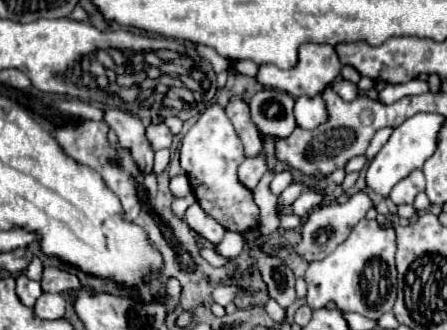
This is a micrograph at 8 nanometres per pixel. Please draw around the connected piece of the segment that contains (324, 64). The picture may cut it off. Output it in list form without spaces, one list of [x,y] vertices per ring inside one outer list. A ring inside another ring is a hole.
[[[303,43],[303,47],[299,47],[299,59],[295,63],[293,69],[277,69],[275,65],[259,65],[257,71],[257,81],[265,87],[273,87],[279,91],[285,91],[293,97],[301,97],[301,95],[317,95],[323,93],[323,89],[333,83],[333,79],[339,75],[341,71],[341,63],[335,55],[335,49],[331,45],[319,45],[319,43]]]

